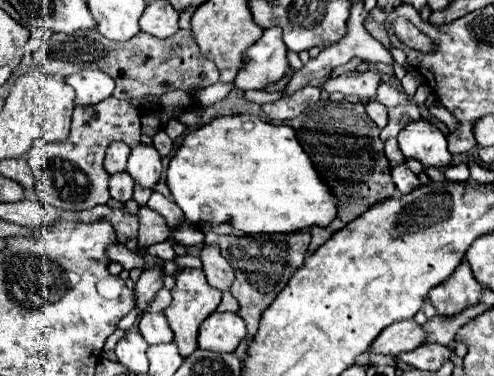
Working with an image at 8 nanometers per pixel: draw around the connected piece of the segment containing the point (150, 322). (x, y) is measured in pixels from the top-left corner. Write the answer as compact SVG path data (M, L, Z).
M159 312L159 314L143 314L139 318L139 332L145 338L147 344L163 344L163 342L171 342L173 340L173 332L167 324L167 318Z

